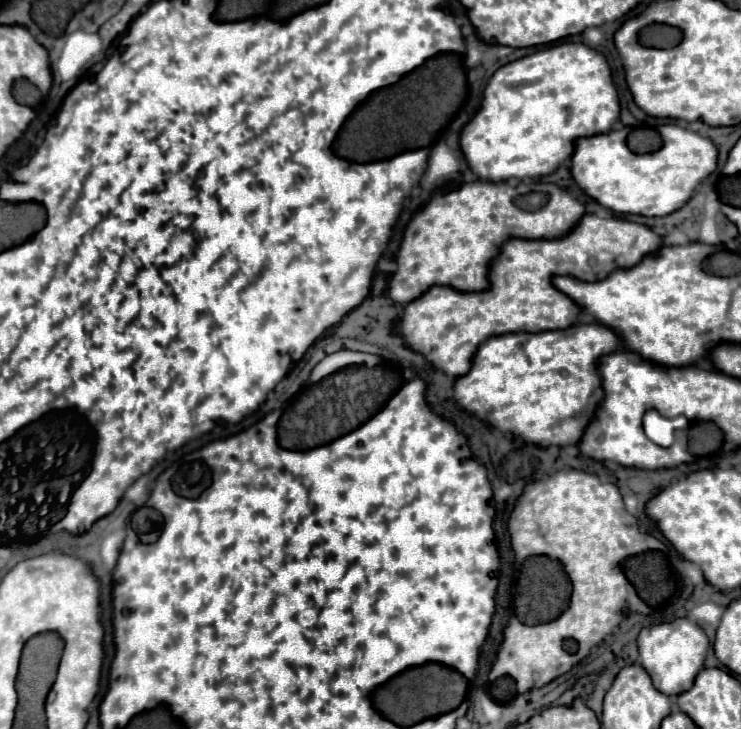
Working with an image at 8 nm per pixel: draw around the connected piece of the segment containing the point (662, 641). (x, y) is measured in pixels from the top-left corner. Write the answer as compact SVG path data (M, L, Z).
M687 618L643 628L639 632L637 644L639 644L641 666L651 676L653 686L667 696L679 696L693 686L695 676L703 670L703 662L705 662L707 648L709 648L709 640L705 632L693 622L689 622Z

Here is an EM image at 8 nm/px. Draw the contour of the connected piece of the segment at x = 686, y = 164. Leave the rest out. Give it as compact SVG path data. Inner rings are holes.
M677 124L661 126L663 148L651 154L633 154L627 148L627 126L575 142L571 174L597 202L621 214L667 216L679 210L695 188L717 168L717 146L693 130Z

